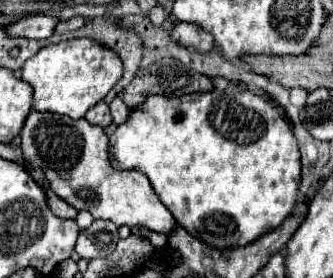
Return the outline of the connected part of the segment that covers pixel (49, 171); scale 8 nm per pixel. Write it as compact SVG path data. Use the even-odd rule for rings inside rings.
M36 110L30 112L30 116L24 122L22 128L22 152L26 156L26 160L32 166L38 166L44 170L50 188L56 196L60 196L64 202L68 202L70 206L74 206L76 210L88 210L94 220L102 218L102 220L110 220L116 226L140 226L146 228L150 232L158 232L158 234L170 234L176 228L176 220L170 214L170 210L166 206L162 206L160 198L156 196L150 180L144 174L138 174L136 170L114 170L110 166L110 158L108 158L108 136L104 132L102 126L92 126L88 124L84 118L74 122L72 118L62 118L58 114L38 114ZM90 196L96 196L96 200L90 200Z

